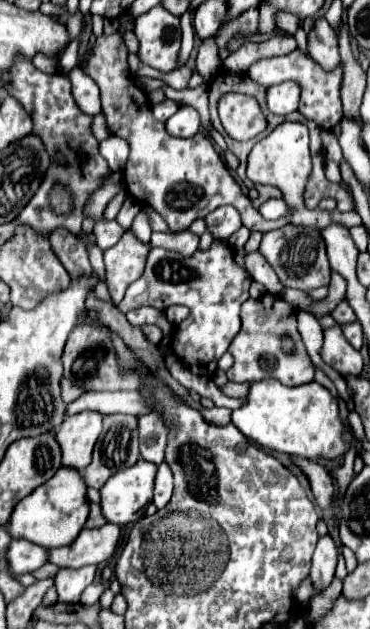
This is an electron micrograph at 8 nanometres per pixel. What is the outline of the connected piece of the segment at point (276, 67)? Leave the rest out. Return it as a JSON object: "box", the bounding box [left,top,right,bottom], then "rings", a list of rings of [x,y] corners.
{"box":[247,49,341,129],"rings":[[[295,49],[289,55],[281,55],[281,57],[271,57],[271,59],[261,59],[255,65],[251,65],[251,69],[247,71],[249,77],[253,77],[257,83],[271,87],[271,85],[279,85],[281,81],[301,81],[302,94],[299,101],[298,111],[301,111],[307,119],[315,121],[321,129],[333,129],[341,117],[341,99],[339,99],[339,87],[341,87],[341,65],[337,67],[337,71],[333,73],[325,73],[311,57],[307,57],[305,53],[301,53],[299,49]]]}

